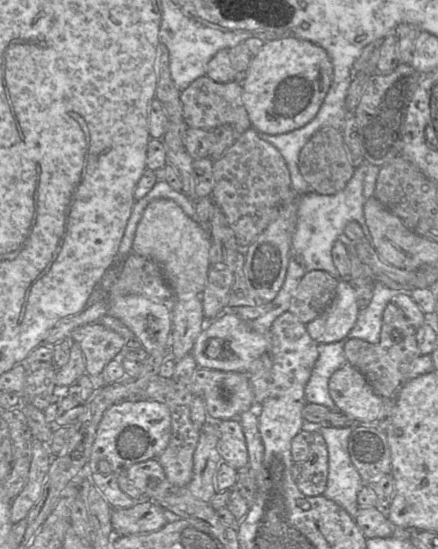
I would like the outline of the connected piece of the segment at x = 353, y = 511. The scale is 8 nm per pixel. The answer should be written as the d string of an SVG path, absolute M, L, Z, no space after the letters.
M305 421L302 430L317 431L323 436L328 449L328 479L324 496L354 518L360 508L357 495L365 483L348 452L352 427L326 427Z

